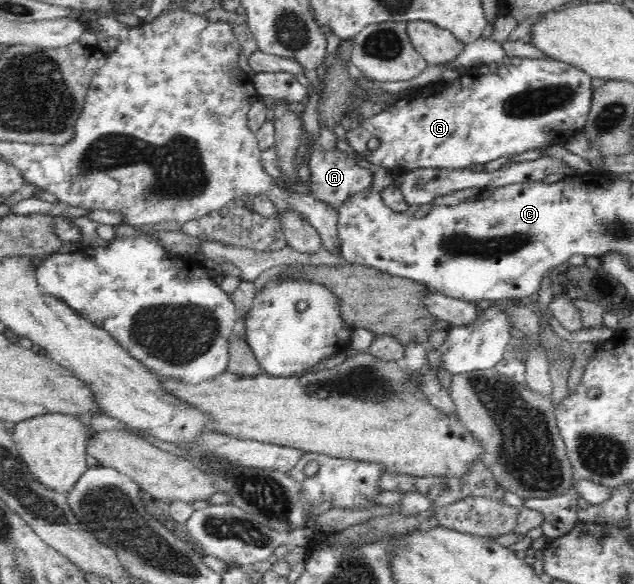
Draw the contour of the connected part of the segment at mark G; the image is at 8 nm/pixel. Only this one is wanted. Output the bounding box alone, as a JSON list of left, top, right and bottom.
[346,55,594,177]

